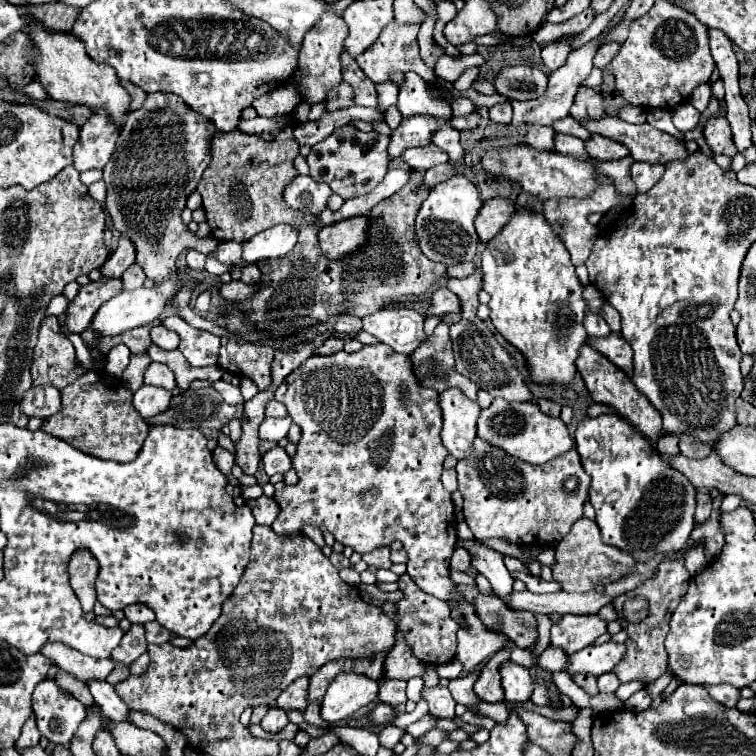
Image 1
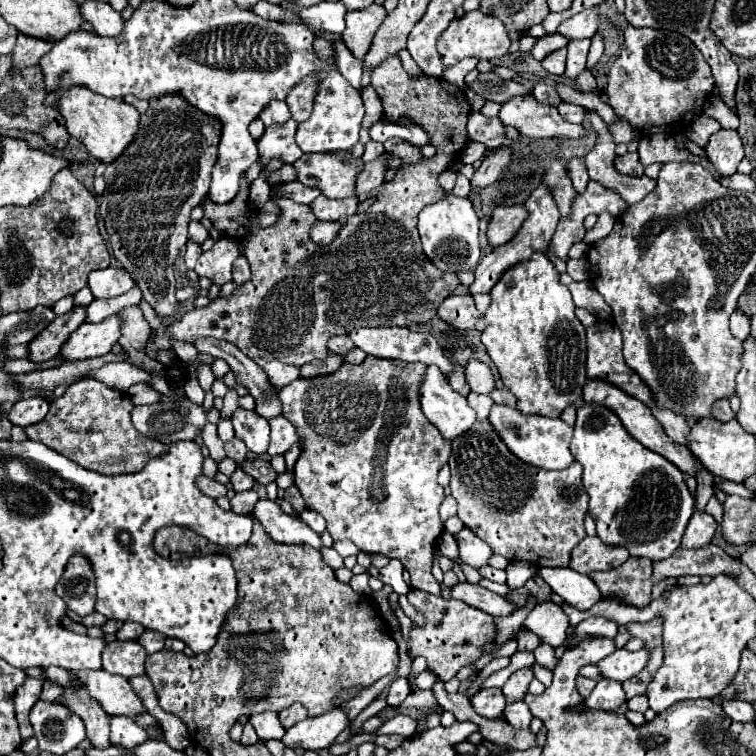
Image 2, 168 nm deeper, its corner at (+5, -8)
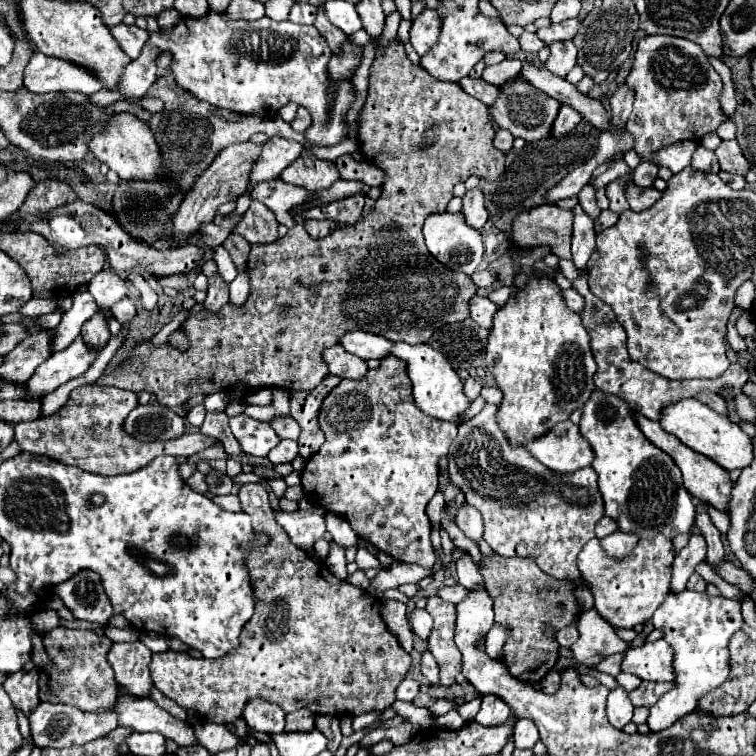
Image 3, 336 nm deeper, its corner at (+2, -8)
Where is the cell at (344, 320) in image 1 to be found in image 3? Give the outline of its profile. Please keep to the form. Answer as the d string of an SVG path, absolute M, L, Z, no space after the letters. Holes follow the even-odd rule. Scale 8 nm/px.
M334 345L324 351L324 359L328 363L328 373L338 375L338 377L348 377L348 379L360 379L366 375L368 367L360 357L354 357L342 345Z

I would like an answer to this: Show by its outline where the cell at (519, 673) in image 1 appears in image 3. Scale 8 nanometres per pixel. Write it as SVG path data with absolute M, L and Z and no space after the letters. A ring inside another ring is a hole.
M518 719L514 725L514 743L518 749L532 749L538 741L538 729L530 719Z

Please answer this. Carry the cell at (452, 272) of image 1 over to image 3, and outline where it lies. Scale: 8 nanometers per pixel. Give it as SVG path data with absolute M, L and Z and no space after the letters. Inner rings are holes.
M486 269L484 271L476 271L476 273L472 273L472 281L480 289L490 289L496 283L496 273L490 273Z

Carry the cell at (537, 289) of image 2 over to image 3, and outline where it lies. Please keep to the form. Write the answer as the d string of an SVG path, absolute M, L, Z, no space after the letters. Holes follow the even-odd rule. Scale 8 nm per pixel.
M536 271L494 315L486 367L504 393L498 423L514 445L524 445L530 437L540 437L556 423L566 421L592 395L596 365L590 353L590 335L582 327L580 315L566 309L562 289L546 273Z

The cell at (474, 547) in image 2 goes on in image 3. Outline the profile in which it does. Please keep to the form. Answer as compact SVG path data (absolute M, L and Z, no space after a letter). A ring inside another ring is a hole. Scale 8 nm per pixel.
M464 505L458 515L456 515L456 525L462 529L462 533L472 539L474 543L480 543L482 541L482 529L484 529L484 523L482 523L482 517L476 509Z

